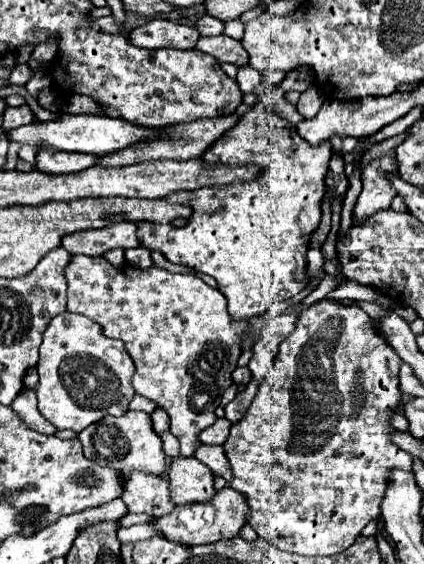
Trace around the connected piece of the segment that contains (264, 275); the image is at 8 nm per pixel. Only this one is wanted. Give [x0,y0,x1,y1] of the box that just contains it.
[137,85,331,319]

